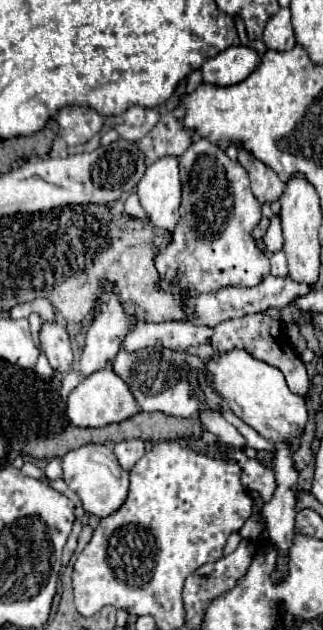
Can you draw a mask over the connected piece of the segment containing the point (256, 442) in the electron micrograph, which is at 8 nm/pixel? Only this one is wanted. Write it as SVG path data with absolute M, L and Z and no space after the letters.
M223 407L223 409L221 409L221 415L223 415L231 425L235 425L235 427L239 429L239 433L245 437L245 443L247 443L249 447L253 447L253 449L267 449L267 451L273 451L273 449L275 449L275 443L273 443L273 441L263 439L255 429L251 429L251 427L245 425L239 417L235 417L231 409L225 409L225 407Z

